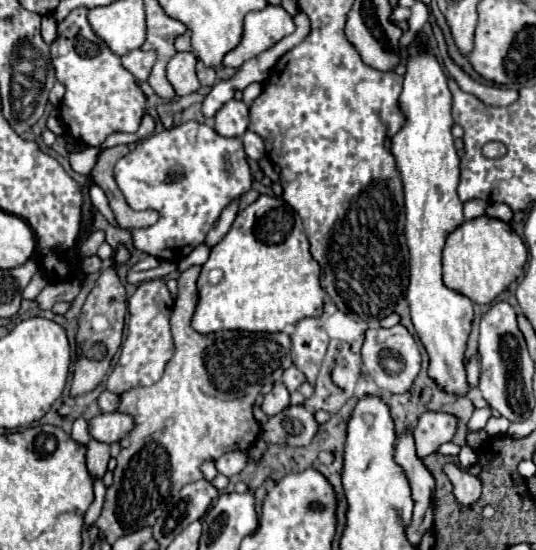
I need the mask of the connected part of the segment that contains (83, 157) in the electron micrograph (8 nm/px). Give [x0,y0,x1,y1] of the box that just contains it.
[70,146,102,176]

